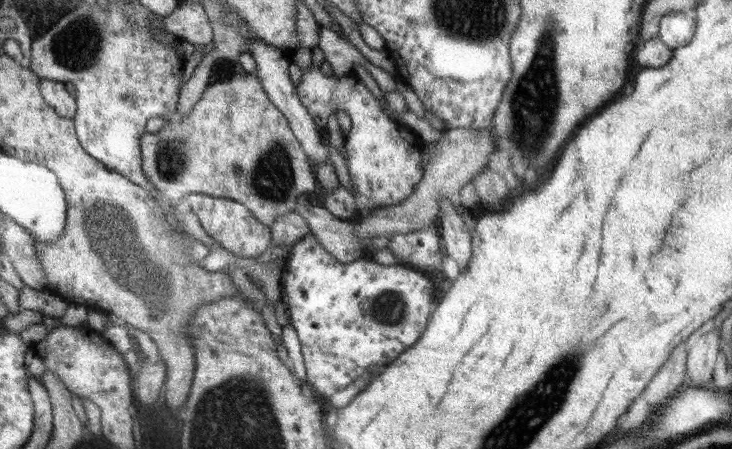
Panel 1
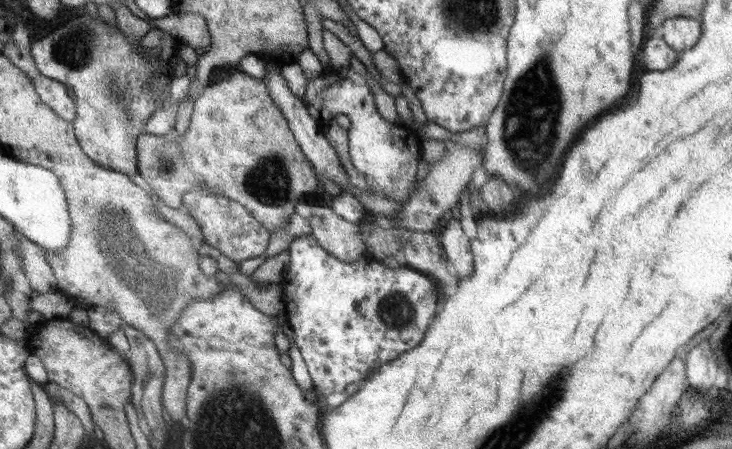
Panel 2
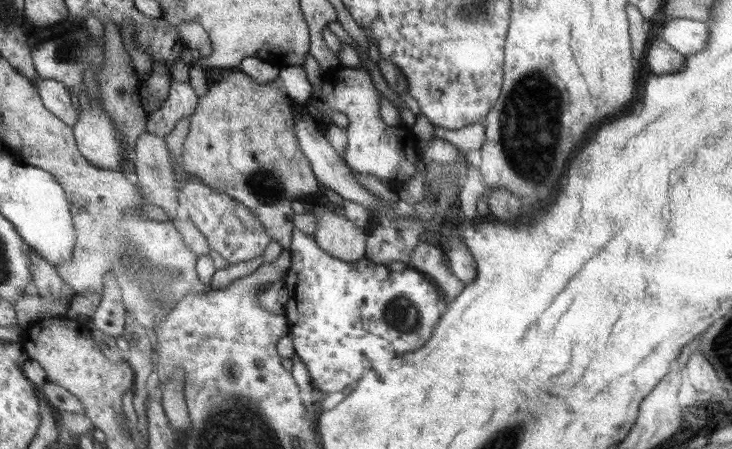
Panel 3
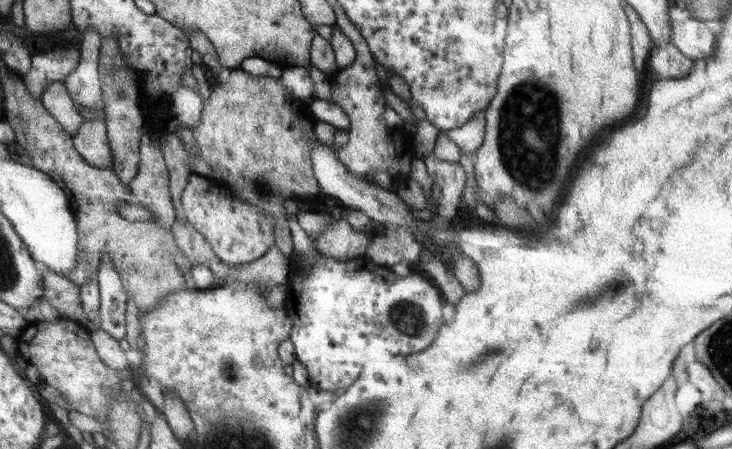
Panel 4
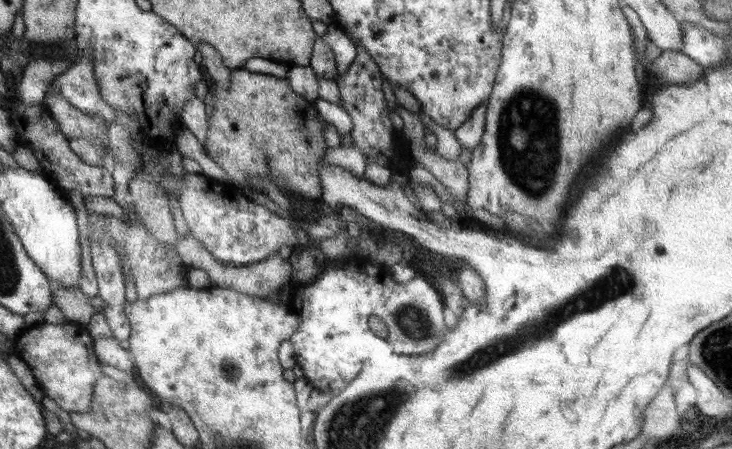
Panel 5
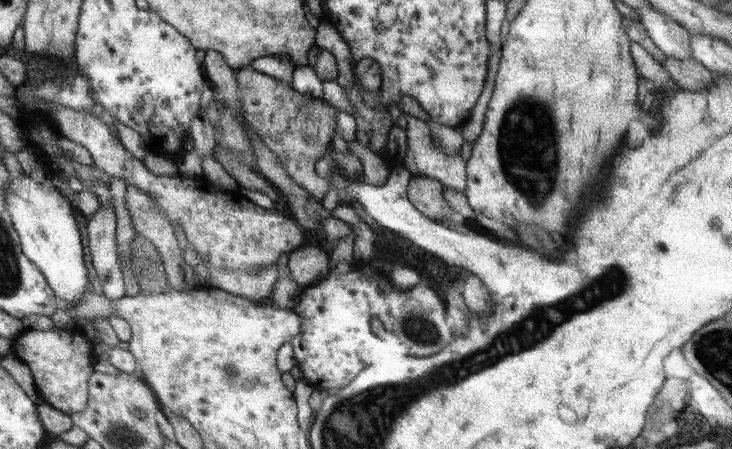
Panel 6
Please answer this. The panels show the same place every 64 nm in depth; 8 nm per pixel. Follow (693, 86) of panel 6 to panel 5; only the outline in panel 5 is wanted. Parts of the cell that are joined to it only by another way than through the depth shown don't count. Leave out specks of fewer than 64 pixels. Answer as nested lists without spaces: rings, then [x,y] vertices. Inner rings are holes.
[[[663,50],[651,64],[655,68],[655,74],[663,82],[693,82],[699,78],[703,66],[693,62],[689,56],[685,56],[681,50]]]

